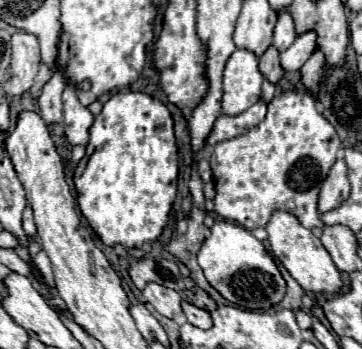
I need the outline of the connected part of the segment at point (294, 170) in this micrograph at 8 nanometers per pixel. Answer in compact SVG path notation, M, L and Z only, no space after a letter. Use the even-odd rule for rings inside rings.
M282 92L274 96L274 100L268 104L266 118L252 128L250 132L234 138L220 142L212 148L210 154L210 166L212 166L212 176L214 176L214 212L222 216L224 220L234 220L240 222L246 230L254 230L258 226L266 226L270 220L270 214L276 208L292 212L302 226L314 228L314 226L324 226L320 220L320 214L316 210L318 204L318 192L320 184L326 180L332 164L338 158L338 148L340 148L340 138L332 124L318 114L316 102L310 94L306 92Z

